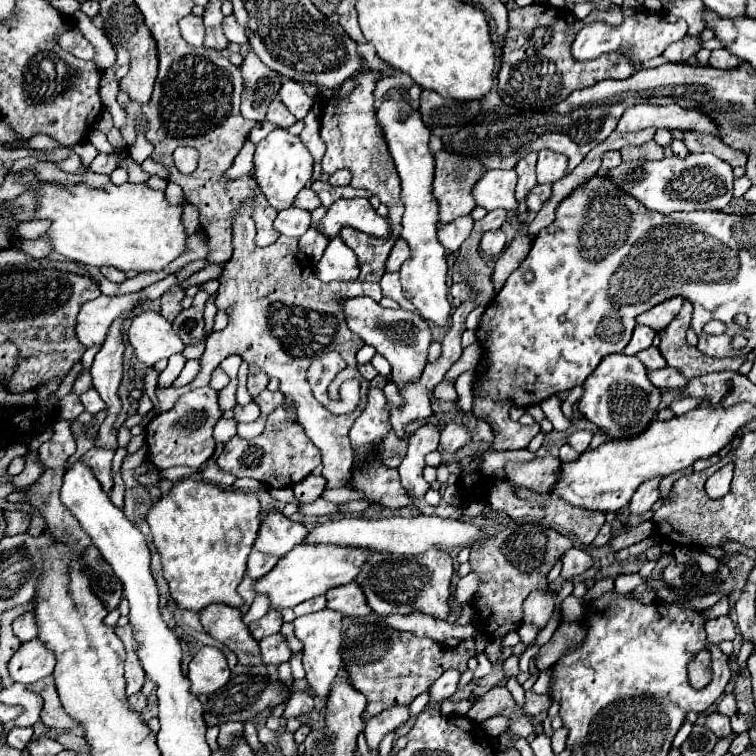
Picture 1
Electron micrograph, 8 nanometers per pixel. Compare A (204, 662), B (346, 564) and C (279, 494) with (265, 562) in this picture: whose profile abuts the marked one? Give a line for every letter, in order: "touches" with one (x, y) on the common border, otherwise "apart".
A: apart
B: touches (268, 571)
C: apart

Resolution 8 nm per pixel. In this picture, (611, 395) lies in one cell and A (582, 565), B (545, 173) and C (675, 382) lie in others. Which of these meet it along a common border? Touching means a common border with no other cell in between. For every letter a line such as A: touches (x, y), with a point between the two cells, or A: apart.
A: apart
B: apart
C: touches (652, 382)

